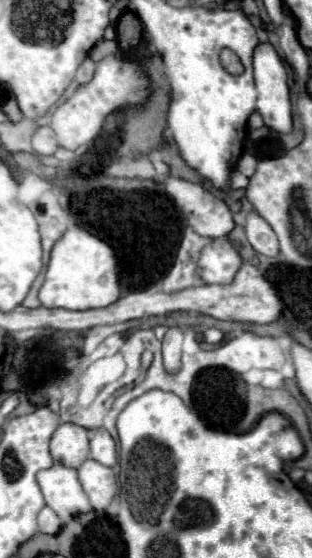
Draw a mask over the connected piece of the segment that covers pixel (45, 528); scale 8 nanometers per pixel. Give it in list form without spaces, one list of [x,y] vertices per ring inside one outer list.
[[[44,506],[38,514],[38,532],[44,532],[44,534],[56,534],[62,526],[62,520],[56,516],[56,512],[48,506]]]

